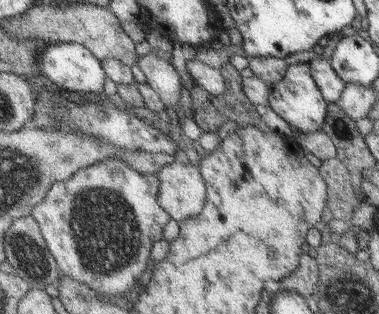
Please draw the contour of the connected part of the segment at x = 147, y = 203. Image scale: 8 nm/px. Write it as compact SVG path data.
M106 159L101 163L95 163L84 169L80 169L75 172L69 180L59 181L50 188L45 200L39 203L33 210L33 216L41 227L43 236L45 237L47 246L52 252L52 255L56 258L63 275L69 275L77 282L86 284L89 288L92 288L98 296L101 294L109 294L109 296L125 296L127 293L125 290L135 287L133 282L137 281L137 278L141 277L141 272L147 268L147 262L149 262L149 248L155 240L161 240L163 238L163 226L167 224L170 216L157 204L157 191L158 191L158 178L156 175L139 175L135 173L133 169L129 169L128 165L125 165L119 159Z

